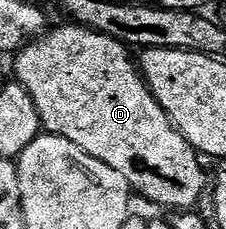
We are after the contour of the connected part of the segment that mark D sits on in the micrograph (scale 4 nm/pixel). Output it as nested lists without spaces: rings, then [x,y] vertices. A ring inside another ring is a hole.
[[[68,25],[46,30],[36,39],[16,52],[16,82],[26,87],[35,101],[35,109],[41,118],[41,126],[48,134],[58,135],[71,145],[79,145],[83,153],[91,153],[103,165],[111,165],[149,203],[157,207],[169,207],[170,212],[196,208],[201,194],[207,191],[207,175],[201,168],[202,156],[179,133],[179,129],[167,117],[165,110],[155,101],[145,76],[131,56],[130,48],[98,31],[86,27]]]

